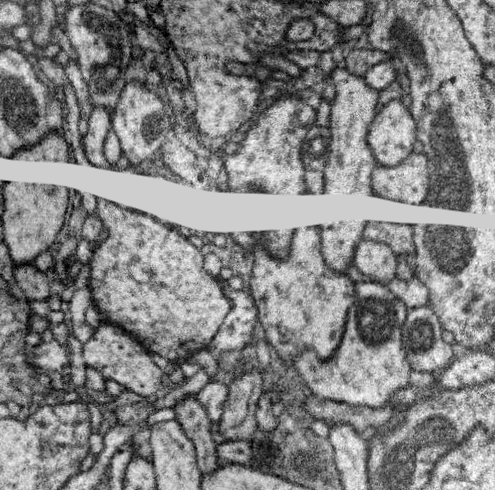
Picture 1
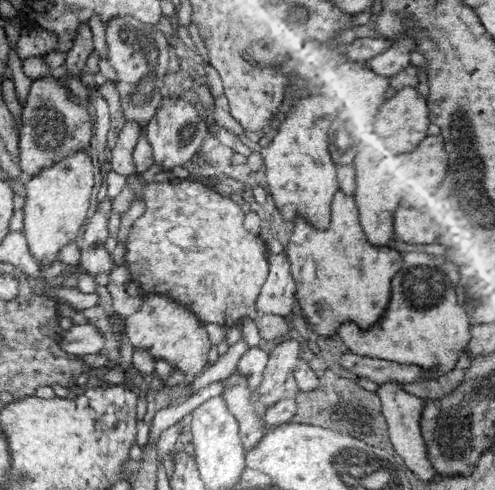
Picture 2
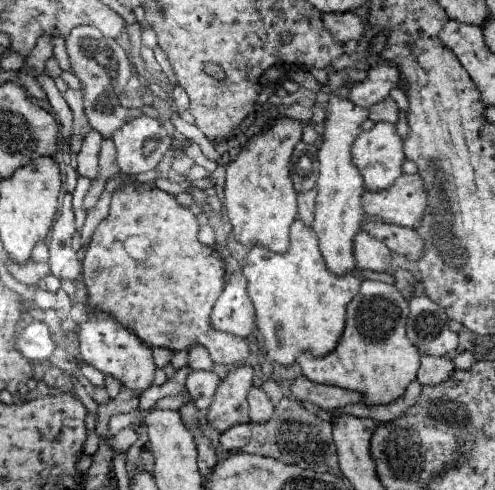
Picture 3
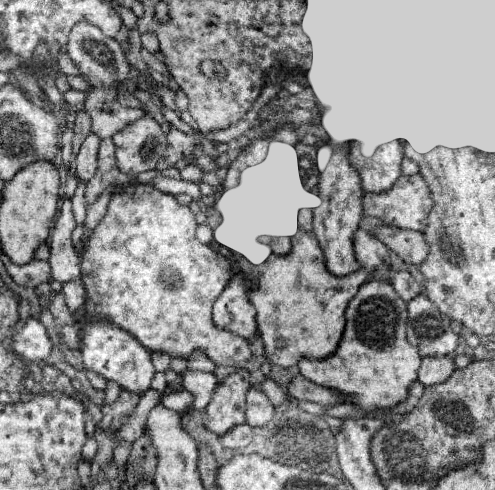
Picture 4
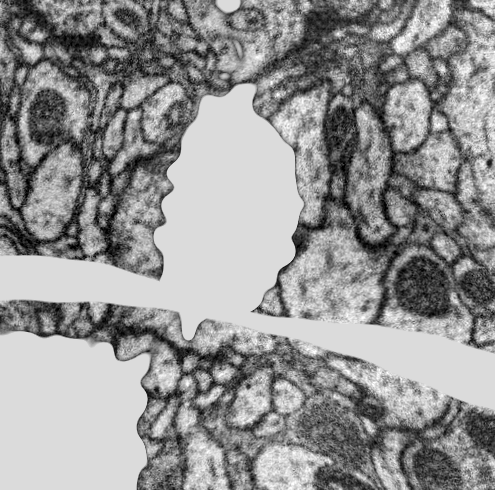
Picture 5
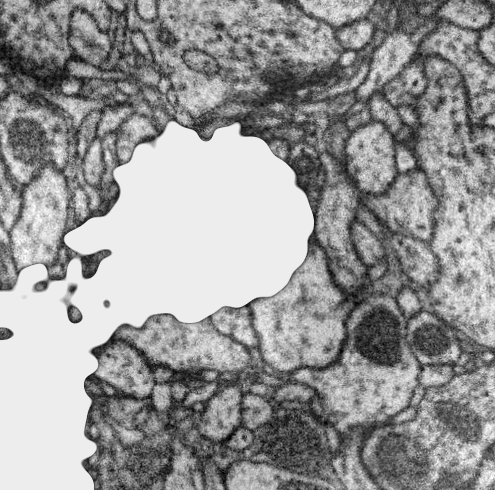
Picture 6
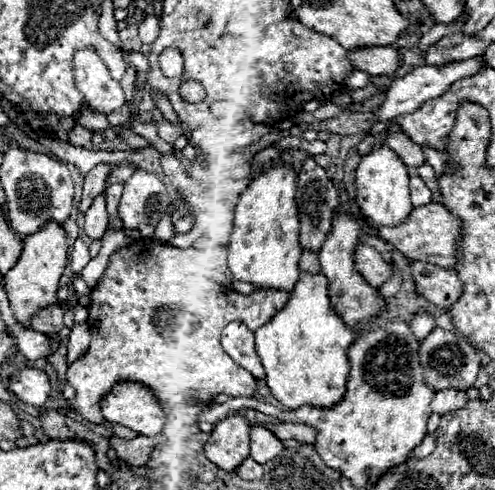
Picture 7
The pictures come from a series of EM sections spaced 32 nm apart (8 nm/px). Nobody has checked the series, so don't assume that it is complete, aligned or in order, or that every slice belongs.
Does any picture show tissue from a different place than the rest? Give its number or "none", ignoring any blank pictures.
none

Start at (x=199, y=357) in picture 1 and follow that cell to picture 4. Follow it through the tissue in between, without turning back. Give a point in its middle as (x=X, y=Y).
(x=199, y=361)

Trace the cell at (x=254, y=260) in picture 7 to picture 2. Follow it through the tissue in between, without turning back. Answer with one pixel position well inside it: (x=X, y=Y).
(x=302, y=176)

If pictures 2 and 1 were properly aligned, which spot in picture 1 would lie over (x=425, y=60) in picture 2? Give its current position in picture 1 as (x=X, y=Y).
(x=408, y=70)

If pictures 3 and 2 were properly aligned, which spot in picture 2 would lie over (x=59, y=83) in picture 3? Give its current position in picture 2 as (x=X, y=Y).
(x=99, y=77)

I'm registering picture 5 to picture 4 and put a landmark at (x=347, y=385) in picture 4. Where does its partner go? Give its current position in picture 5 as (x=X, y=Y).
(x=381, y=387)

